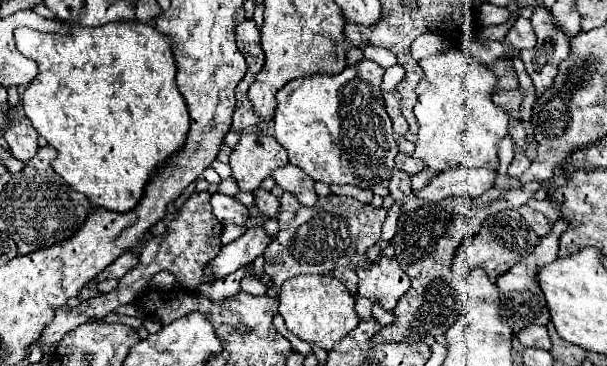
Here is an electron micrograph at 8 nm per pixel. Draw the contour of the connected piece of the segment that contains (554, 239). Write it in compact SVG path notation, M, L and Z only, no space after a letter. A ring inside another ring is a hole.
M560 218L552 230L540 238L540 244L534 248L534 252L524 258L522 262L518 262L516 266L512 266L506 274L500 274L496 278L496 286L500 290L500 308L502 308L502 318L506 318L506 322L510 322L512 334L518 334L520 328L526 328L530 324L542 324L546 326L550 320L550 314L546 310L546 300L542 294L542 288L538 286L538 270L550 262L554 262L554 258L558 258L558 238L560 234L566 230L566 222Z

